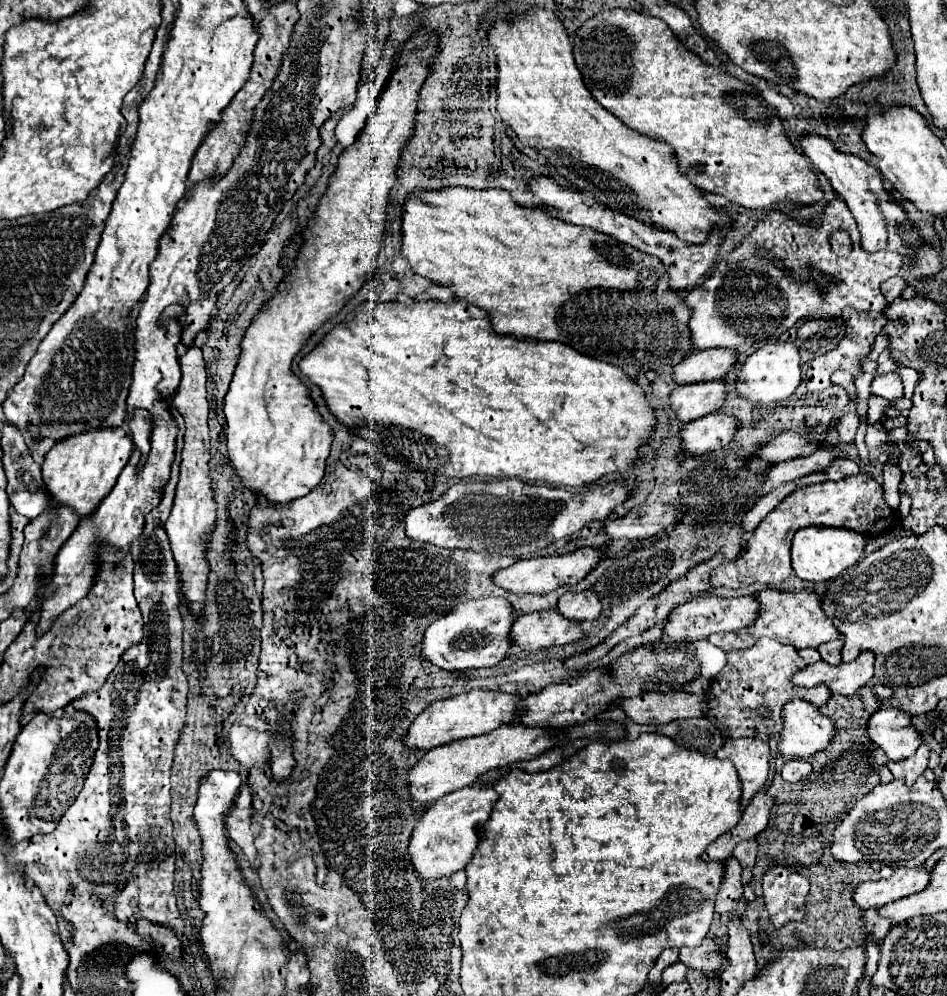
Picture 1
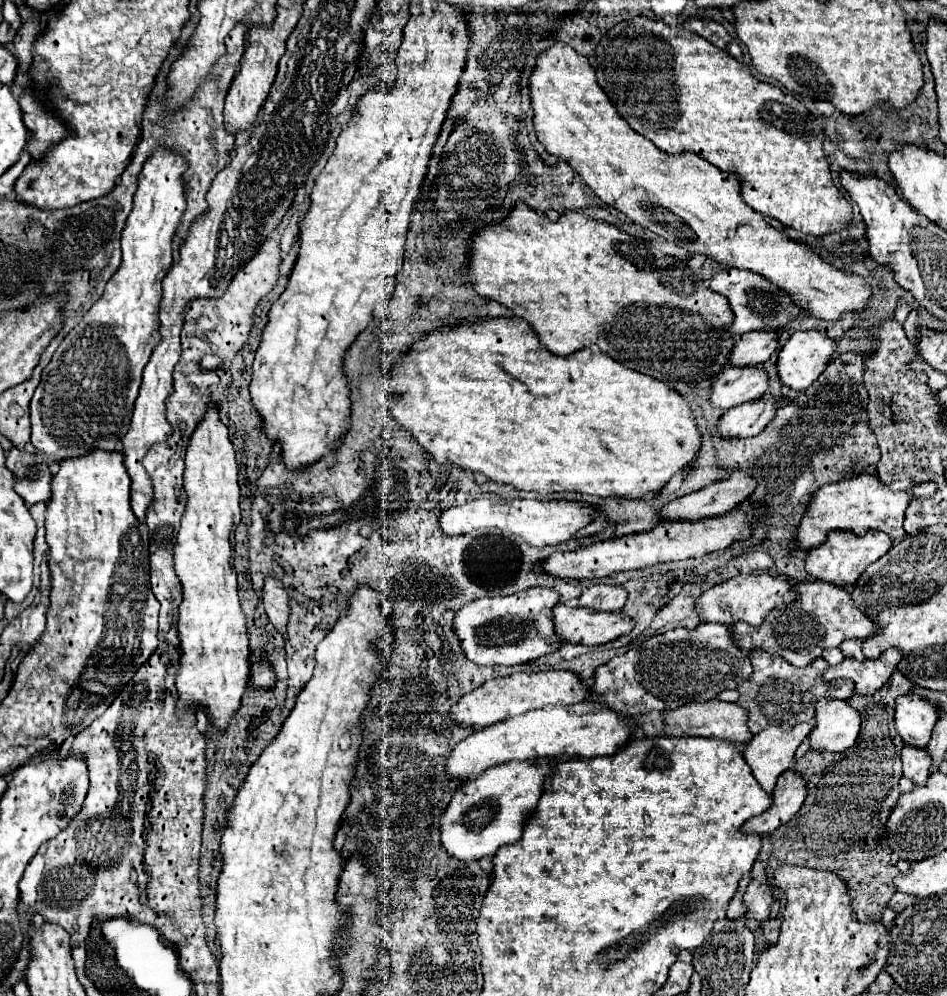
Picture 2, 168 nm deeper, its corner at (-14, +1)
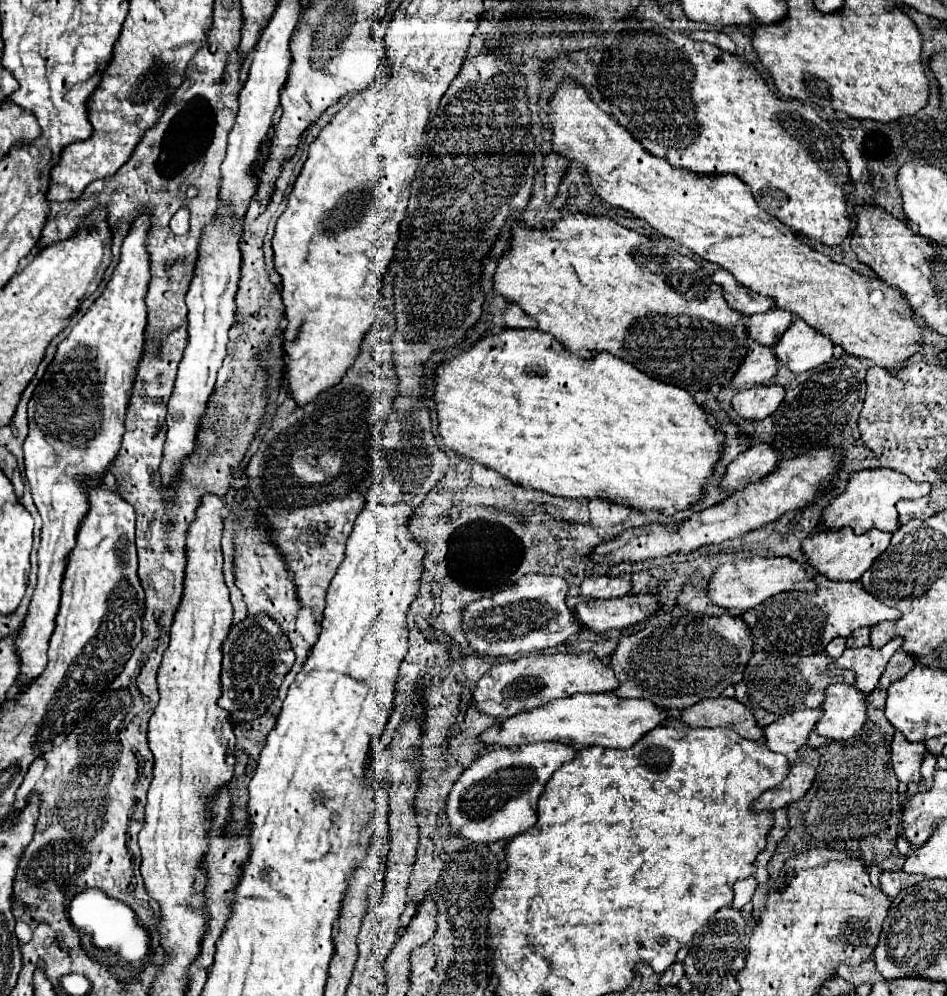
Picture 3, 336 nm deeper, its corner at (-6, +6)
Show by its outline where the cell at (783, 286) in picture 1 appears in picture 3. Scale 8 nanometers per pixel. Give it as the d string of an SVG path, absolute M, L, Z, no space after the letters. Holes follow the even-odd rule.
M718 270L712 280L724 288L724 298L732 310L738 310L742 316L752 316L756 312L766 312L776 308L776 302L768 296L756 294L750 288L742 286L730 272Z

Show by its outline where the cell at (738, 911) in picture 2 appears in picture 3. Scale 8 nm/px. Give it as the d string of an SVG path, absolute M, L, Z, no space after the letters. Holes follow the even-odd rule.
M752 876L744 878L744 880L738 880L734 884L734 902L732 902L732 906L738 908L738 910L742 910L742 906L752 900L752 894L754 894L756 886L758 884L756 884L756 880Z

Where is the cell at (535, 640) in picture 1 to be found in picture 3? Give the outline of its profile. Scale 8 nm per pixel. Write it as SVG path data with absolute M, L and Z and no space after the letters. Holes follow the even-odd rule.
M650 594L642 596L622 596L612 600L594 600L594 598L566 598L566 606L574 614L574 620L582 630L594 634L604 634L608 630L622 630L642 622L648 614L658 610L658 600Z

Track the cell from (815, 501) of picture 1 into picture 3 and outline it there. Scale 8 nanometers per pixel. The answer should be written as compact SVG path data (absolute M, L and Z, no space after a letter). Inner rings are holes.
M876 468L876 470L860 470L856 474L850 474L850 482L834 502L830 502L822 514L820 514L820 524L824 524L828 530L840 530L844 526L850 526L856 534L864 534L872 528L884 530L884 532L894 532L898 530L898 512L896 512L896 502L898 500L916 500L922 498L930 492L928 482L914 482L906 474L886 470L886 468Z

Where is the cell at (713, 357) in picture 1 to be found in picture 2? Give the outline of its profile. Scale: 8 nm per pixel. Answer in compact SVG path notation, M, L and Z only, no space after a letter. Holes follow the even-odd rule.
M750 331L736 341L730 365L732 367L762 365L772 357L776 349L778 349L778 335L774 331Z

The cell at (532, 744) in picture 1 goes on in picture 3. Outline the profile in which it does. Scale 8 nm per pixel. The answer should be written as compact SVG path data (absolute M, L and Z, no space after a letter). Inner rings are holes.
M612 692L602 694L574 694L570 698L554 700L550 706L538 706L538 710L528 710L526 714L516 714L514 718L506 718L498 722L496 726L484 730L478 738L484 746L522 746L522 744L536 744L536 742L562 742L572 748L586 748L586 746L602 746L602 748L616 748L624 750L636 744L642 734L646 734L650 728L656 728L660 722L664 722L666 712L656 708L654 704L646 700L622 700L614 696Z

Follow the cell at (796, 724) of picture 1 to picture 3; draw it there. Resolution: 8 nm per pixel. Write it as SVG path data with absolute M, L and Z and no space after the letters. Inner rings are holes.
M848 684L828 686L822 710L824 714L816 724L816 734L828 740L852 738L866 720L864 694Z

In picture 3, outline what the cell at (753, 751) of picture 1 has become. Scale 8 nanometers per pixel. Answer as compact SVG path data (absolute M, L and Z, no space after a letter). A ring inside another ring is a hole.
M800 710L788 716L782 716L774 724L764 728L764 746L770 752L782 752L790 764L796 762L796 752L806 744L808 734L814 724L822 718L822 710Z

